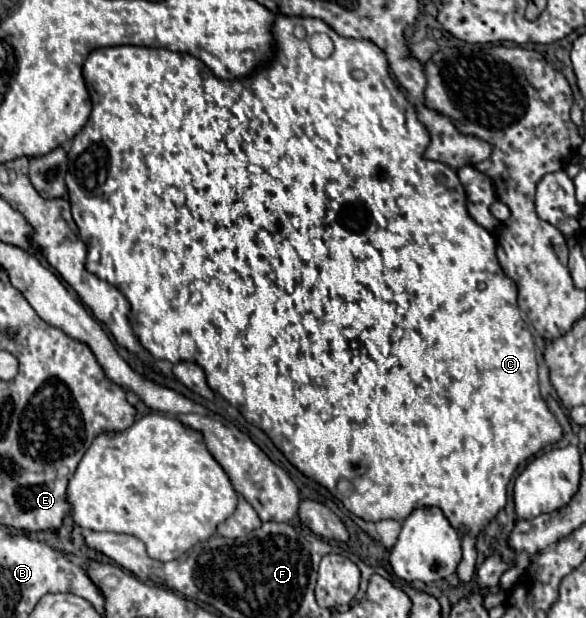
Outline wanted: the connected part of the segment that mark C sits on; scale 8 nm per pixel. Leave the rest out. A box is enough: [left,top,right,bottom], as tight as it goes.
[65,16,563,582]

